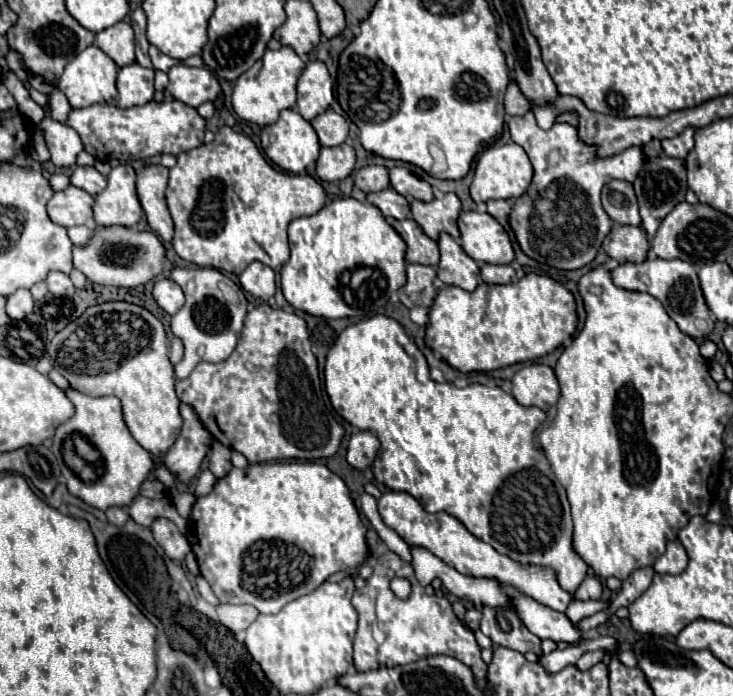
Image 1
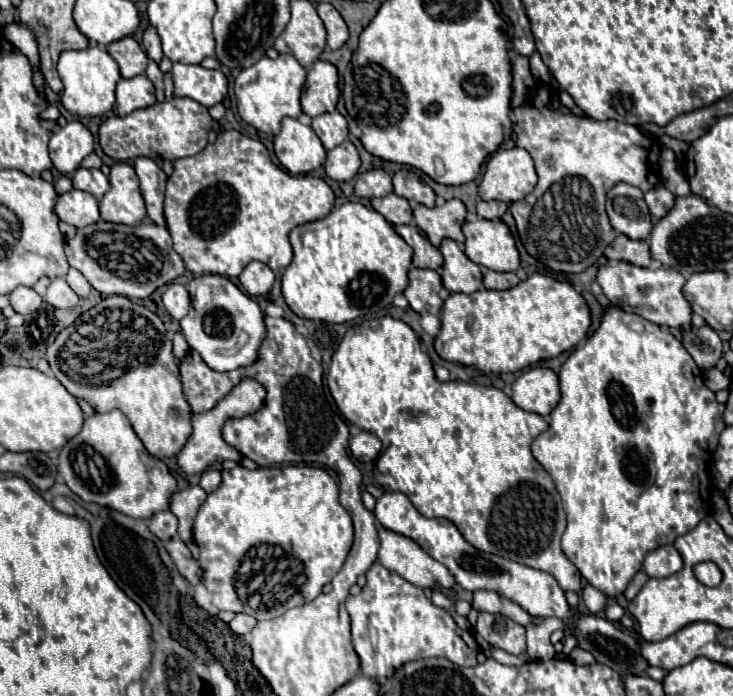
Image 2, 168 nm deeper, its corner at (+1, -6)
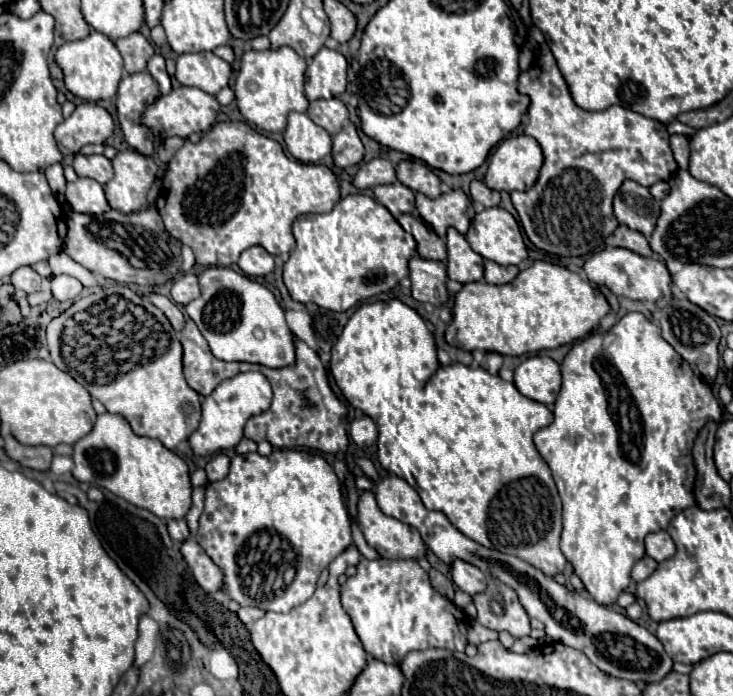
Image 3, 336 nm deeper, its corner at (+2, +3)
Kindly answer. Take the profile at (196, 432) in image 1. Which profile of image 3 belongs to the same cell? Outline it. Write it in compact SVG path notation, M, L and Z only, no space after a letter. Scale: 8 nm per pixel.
M244 372L236 374L234 378L224 380L214 388L210 396L202 400L202 420L200 426L190 436L190 446L196 456L212 456L220 450L234 448L242 440L244 426L248 418L258 416L268 410L272 402L272 388L270 382L260 372Z

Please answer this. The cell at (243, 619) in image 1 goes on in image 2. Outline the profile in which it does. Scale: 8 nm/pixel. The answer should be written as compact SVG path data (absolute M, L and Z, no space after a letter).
M237 613L233 617L233 621L229 623L231 631L237 635L247 635L255 625L257 625L257 619L253 619L251 615L245 615L245 613Z

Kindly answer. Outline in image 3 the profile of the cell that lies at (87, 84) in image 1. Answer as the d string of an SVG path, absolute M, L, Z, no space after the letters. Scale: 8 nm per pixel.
M96 30L90 32L90 36L84 40L64 44L56 52L56 62L60 64L60 68L66 74L66 78L64 78L66 88L74 96L88 100L88 102L100 102L100 100L112 98L118 90L118 82L120 82L122 72L124 72L124 62L122 62L118 48L114 46L114 42Z

